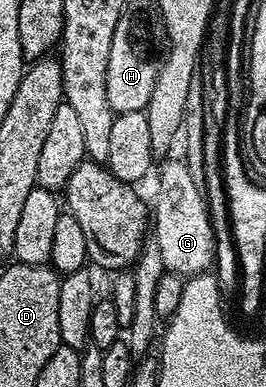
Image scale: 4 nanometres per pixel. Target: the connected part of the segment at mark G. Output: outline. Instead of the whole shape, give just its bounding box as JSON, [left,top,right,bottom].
[152,159,215,277]

